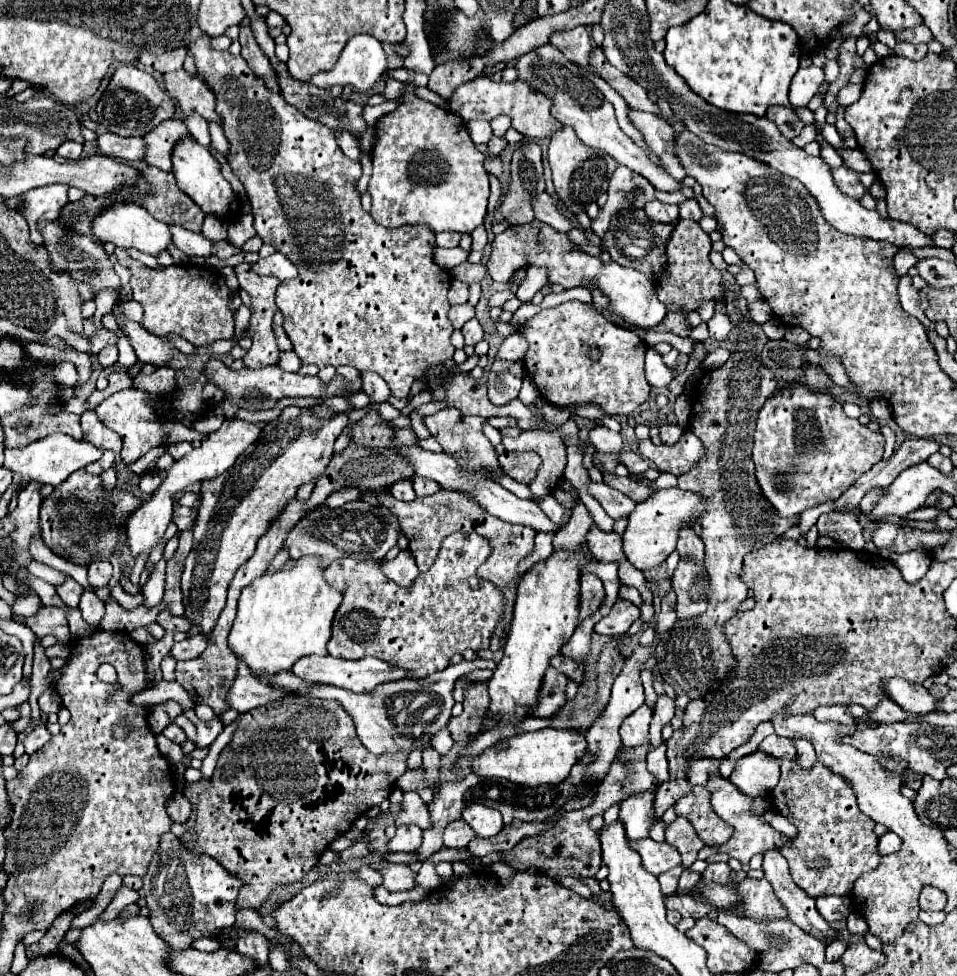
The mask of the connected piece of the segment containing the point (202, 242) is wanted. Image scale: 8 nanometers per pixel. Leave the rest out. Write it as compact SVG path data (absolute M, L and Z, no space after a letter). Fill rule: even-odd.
M172 224L170 234L174 238L174 244L186 254L186 256L212 256L212 242L206 240L198 232L190 232L182 226Z

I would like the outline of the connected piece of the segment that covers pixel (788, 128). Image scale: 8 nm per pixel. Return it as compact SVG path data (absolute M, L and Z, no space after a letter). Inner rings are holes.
M782 106L768 108L766 118L774 120L774 124L778 124L778 130L782 132L782 136L786 136L788 140L792 140L794 136L798 136L802 132L802 128L804 128L804 124L796 116L796 112L790 110L790 108L782 108Z

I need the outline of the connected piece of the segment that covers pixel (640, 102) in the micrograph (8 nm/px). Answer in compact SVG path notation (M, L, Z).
M594 48L594 52L590 54L590 66L594 66L596 74L600 78L604 78L628 102L630 108L662 116L662 110L658 108L658 104L654 104L648 98L646 90L640 84L636 84L632 78L628 78L626 74L622 74L618 68L614 68L612 64L608 64L608 60L606 60L606 56L604 56L604 52L600 48Z

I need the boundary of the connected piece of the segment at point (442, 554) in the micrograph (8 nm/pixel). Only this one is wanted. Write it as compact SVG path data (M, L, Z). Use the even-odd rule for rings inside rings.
M474 532L450 534L442 542L432 568L418 576L412 588L390 582L374 562L334 560L324 570L324 578L342 592L344 600L334 616L330 656L344 660L376 656L390 666L408 670L412 678L424 678L446 668L454 654L468 648L486 650L504 606L502 592L476 576L476 568L488 556L490 544L486 538Z

